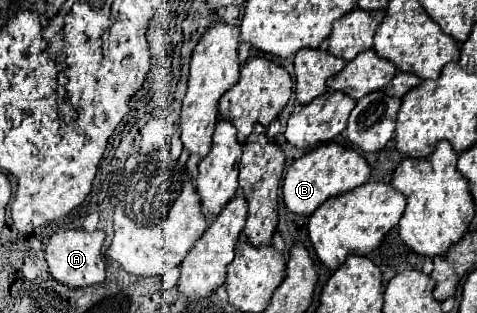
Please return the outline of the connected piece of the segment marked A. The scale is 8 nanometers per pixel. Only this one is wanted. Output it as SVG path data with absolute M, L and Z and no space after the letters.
M70 229L70 231L60 231L56 235L50 237L48 245L46 245L46 263L48 263L48 271L50 275L70 287L70 289L78 289L78 287L90 287L90 285L100 285L106 277L106 265L104 265L104 257L100 253L102 243L104 243L104 231L84 231L84 229Z

